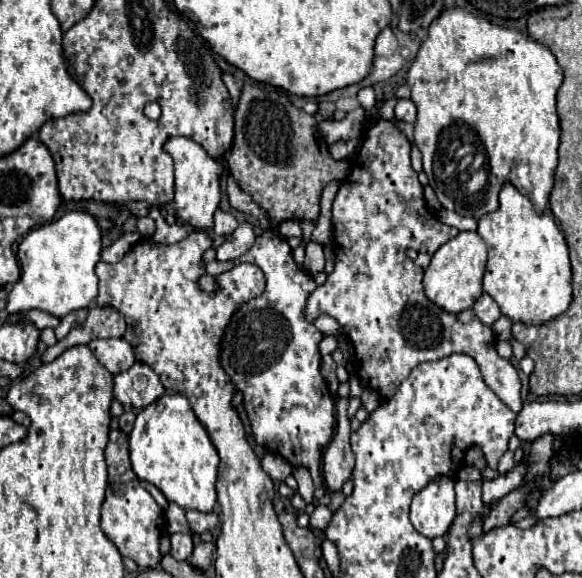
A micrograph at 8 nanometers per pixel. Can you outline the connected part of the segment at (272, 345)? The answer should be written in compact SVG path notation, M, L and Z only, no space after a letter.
M271 228L263 230L255 244L251 246L251 250L247 254L243 254L241 258L233 260L233 262L211 262L205 266L203 276L199 278L199 288L203 292L213 292L217 288L217 276L231 270L235 264L251 260L253 264L257 264L263 274L265 274L265 290L259 298L251 298L249 302L241 304L237 308L237 312L231 316L223 338L221 338L221 356L219 356L219 364L225 370L225 374L233 380L235 388L243 394L243 406L247 410L249 416L249 424L251 424L251 434L255 438L257 444L265 446L267 450L281 454L287 462L291 462L293 466L305 466L309 468L313 482L317 486L315 490L315 498L321 498L327 494L323 476L321 476L321 454L325 450L325 446L329 444L333 430L335 430L335 404L331 400L329 388L321 376L321 354L319 354L319 342L323 340L323 334L309 324L303 318L303 306L307 302L307 294L311 290L315 290L315 282L313 278L295 264L293 260L293 252L287 244L285 238L277 236Z

